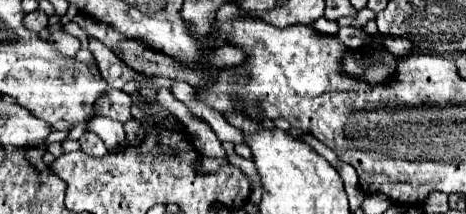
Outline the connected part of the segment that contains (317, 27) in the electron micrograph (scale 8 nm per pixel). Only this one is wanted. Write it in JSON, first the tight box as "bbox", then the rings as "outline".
{"bbox":[313,17,339,37],"outline":[[[319,17],[319,21],[315,21],[315,25],[313,25],[313,31],[321,37],[337,37],[339,27],[335,21],[327,21],[325,17]]]}

